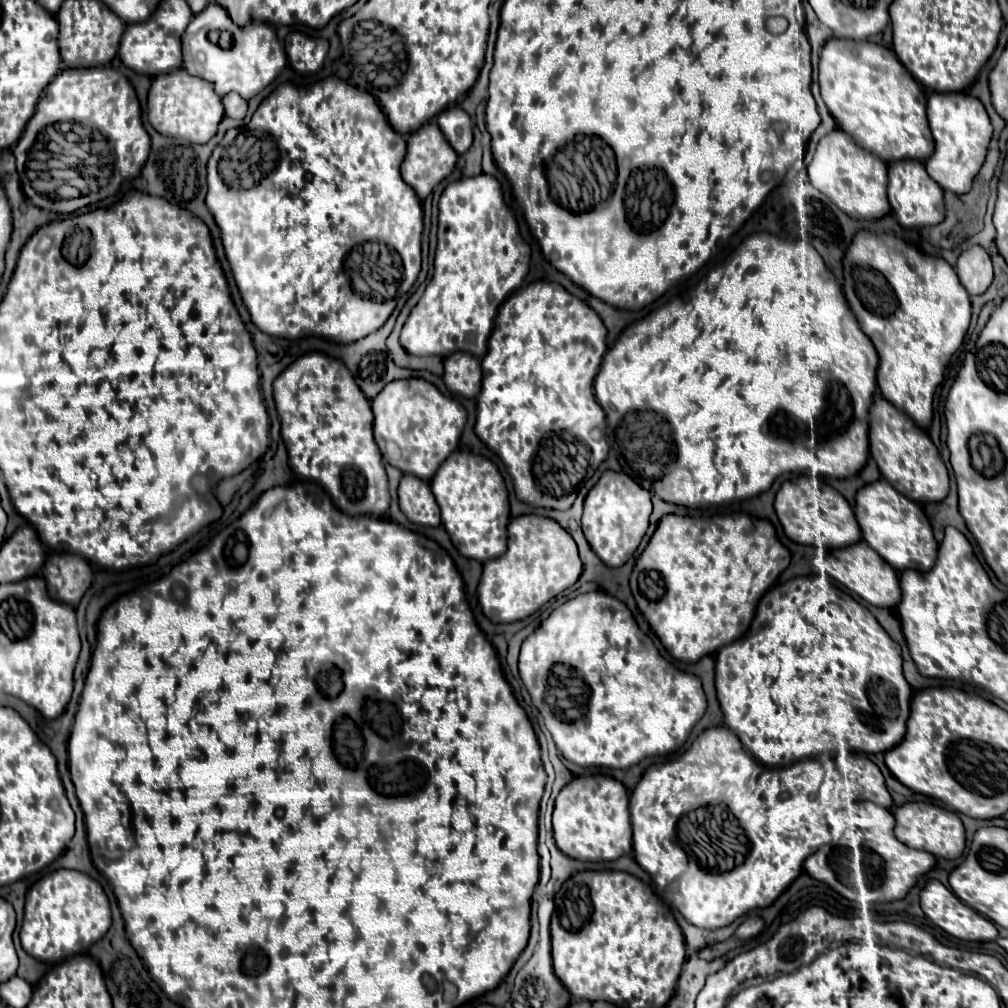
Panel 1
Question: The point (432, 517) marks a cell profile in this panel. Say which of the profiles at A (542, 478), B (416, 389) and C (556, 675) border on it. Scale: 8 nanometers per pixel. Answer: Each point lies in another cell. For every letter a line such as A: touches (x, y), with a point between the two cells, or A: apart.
A: apart
B: touches (416, 476)
C: apart

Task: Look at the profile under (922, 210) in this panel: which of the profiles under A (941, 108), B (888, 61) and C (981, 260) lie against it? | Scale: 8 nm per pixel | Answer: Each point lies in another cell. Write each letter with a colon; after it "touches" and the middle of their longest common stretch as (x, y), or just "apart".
A: touches (932, 178)
B: touches (907, 158)
C: apart

